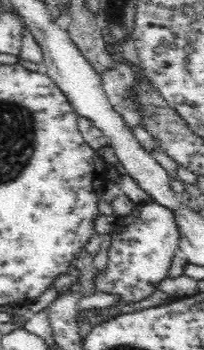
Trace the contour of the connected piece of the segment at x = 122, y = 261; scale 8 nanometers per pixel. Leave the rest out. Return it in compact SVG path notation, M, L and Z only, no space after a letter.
M155 201L140 203L128 213L125 226L113 230L107 252L107 266L96 273L94 285L97 291L117 294L120 302L137 302L149 298L156 291L155 284L167 278L175 250L179 247L179 229L174 211Z

